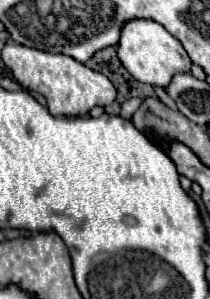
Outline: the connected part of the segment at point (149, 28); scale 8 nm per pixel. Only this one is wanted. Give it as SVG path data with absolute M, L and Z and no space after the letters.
M133 18L131 22L123 24L121 38L117 44L117 56L135 80L163 88L171 82L175 72L189 72L191 68L191 58L187 56L181 42L171 36L159 22L145 18Z

